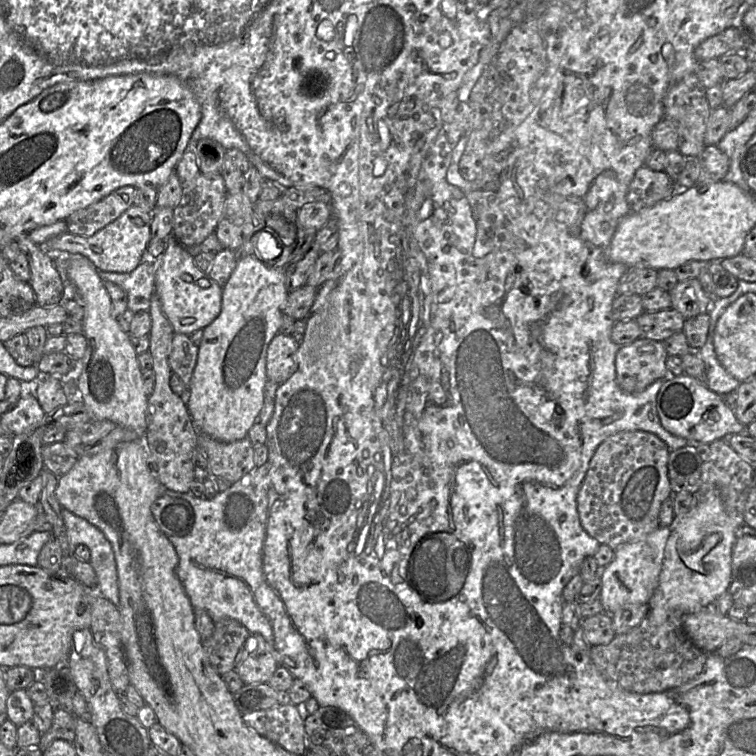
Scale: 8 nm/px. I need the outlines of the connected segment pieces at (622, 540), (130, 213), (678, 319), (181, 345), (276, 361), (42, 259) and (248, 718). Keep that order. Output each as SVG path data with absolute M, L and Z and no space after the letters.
M622 431L616 433L609 438L607 438L596 450L593 455L589 467L586 473L586 477L580 488L577 497L577 509L580 517L580 522L584 530L594 539L596 539L600 545L608 545L612 549L616 549L618 546L641 540L649 533L656 530L659 526L659 512L661 505L666 501L671 495L672 490L670 486L669 476L668 476L668 458L670 454L670 449L667 444L661 440L657 435L646 432L646 431Z
M132 205L118 218L91 236L65 232L46 242L45 248L55 255L80 254L88 258L98 271L126 273L134 270L143 260L151 239L152 212Z
M673 308L644 312L635 319L641 329L642 338L664 341L683 330L686 319Z
M174 334L168 362L171 371L177 374L184 383L184 392L181 397L185 402L188 399L188 387L197 362L198 351L198 346L191 341L188 335Z
M277 333L271 340L266 357L267 379L282 384L296 370L295 354L300 345L290 334Z
M28 234L20 235L17 242L29 261L29 283L35 293L36 305L54 306L62 303L65 299L65 284L56 268L54 258L44 246L34 243Z
M287 700L269 709L245 713L242 719L249 728L290 753L304 755L308 751L304 719L298 706Z

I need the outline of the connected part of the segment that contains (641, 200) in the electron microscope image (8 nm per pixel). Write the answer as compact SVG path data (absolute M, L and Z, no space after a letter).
M642 165L634 174L627 193L627 202L632 212L651 207L657 202L669 198L678 190L665 171L652 170Z

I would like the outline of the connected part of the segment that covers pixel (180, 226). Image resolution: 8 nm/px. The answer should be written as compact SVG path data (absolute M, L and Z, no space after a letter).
M199 173L189 185L184 185L181 198L173 208L172 236L185 248L202 243L215 232L227 197L228 193L222 174L206 176Z

